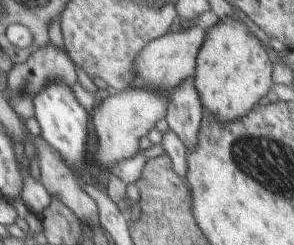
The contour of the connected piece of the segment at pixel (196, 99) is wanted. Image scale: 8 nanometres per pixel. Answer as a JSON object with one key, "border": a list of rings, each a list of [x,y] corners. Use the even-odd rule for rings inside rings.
{"border":[[[195,80],[193,82],[182,81],[168,100],[166,122],[169,128],[179,135],[188,149],[196,147],[205,112]]]}

